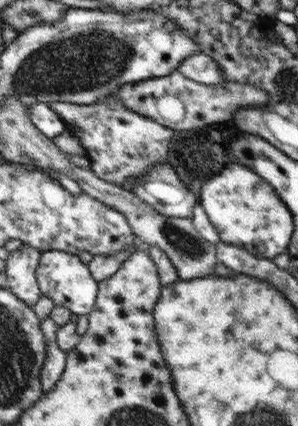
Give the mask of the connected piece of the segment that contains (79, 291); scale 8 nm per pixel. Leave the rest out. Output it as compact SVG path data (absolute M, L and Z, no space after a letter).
M58 250L44 252L37 274L41 290L51 297L57 306L67 307L80 316L91 314L95 310L101 282L94 277L89 264L84 263L79 255Z

